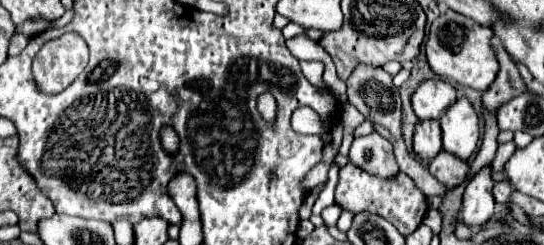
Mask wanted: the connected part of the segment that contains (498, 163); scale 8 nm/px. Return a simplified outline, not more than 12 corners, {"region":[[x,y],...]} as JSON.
{"region":[[499,144],[491,163],[492,171],[503,171],[516,146]]}

